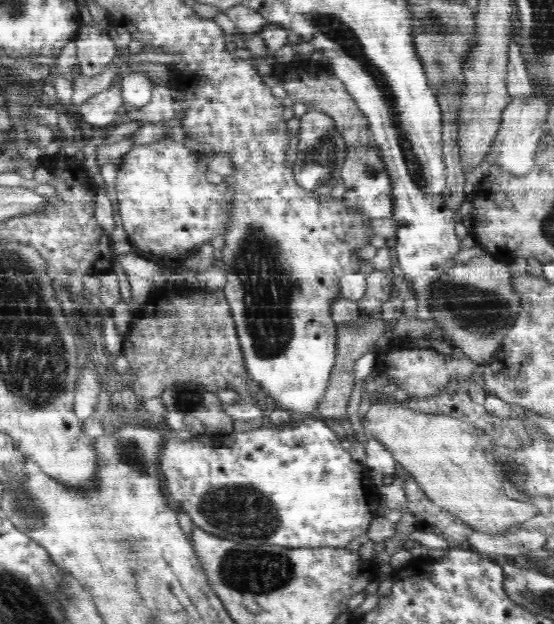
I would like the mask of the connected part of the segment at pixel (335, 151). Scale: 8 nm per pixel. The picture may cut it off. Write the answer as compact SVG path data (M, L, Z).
M314 108L307 109L300 117L298 134L296 161L292 167L297 185L317 196L330 196L342 180L341 168L347 154L345 139L337 132L333 119Z

